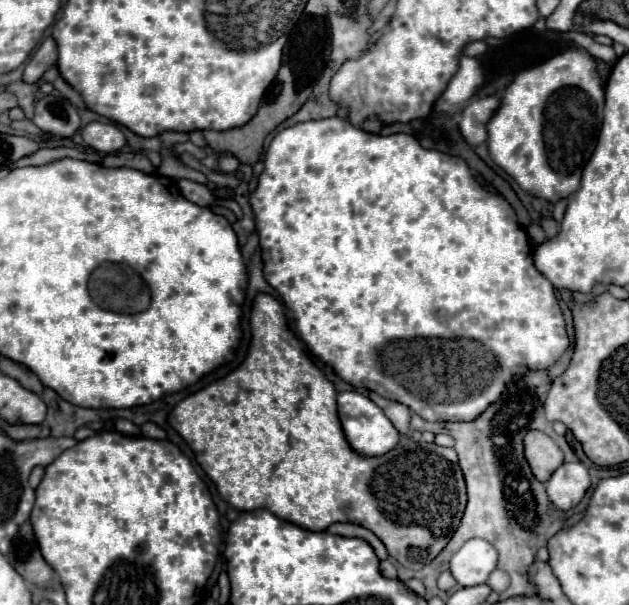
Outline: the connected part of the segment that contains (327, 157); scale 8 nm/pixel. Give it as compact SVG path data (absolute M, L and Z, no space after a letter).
M338 116L298 122L284 128L270 142L258 186L250 194L250 206L256 220L256 232L260 236L264 278L284 300L292 318L294 334L344 382L356 388L374 390L388 400L400 402L428 422L470 422L478 418L486 406L500 398L518 370L522 374L522 370L528 368L552 366L570 344L554 286L550 292L550 282L534 268L528 236L518 226L510 204L502 196L484 190L462 158L438 150L424 150L418 140L408 134L370 134Z

